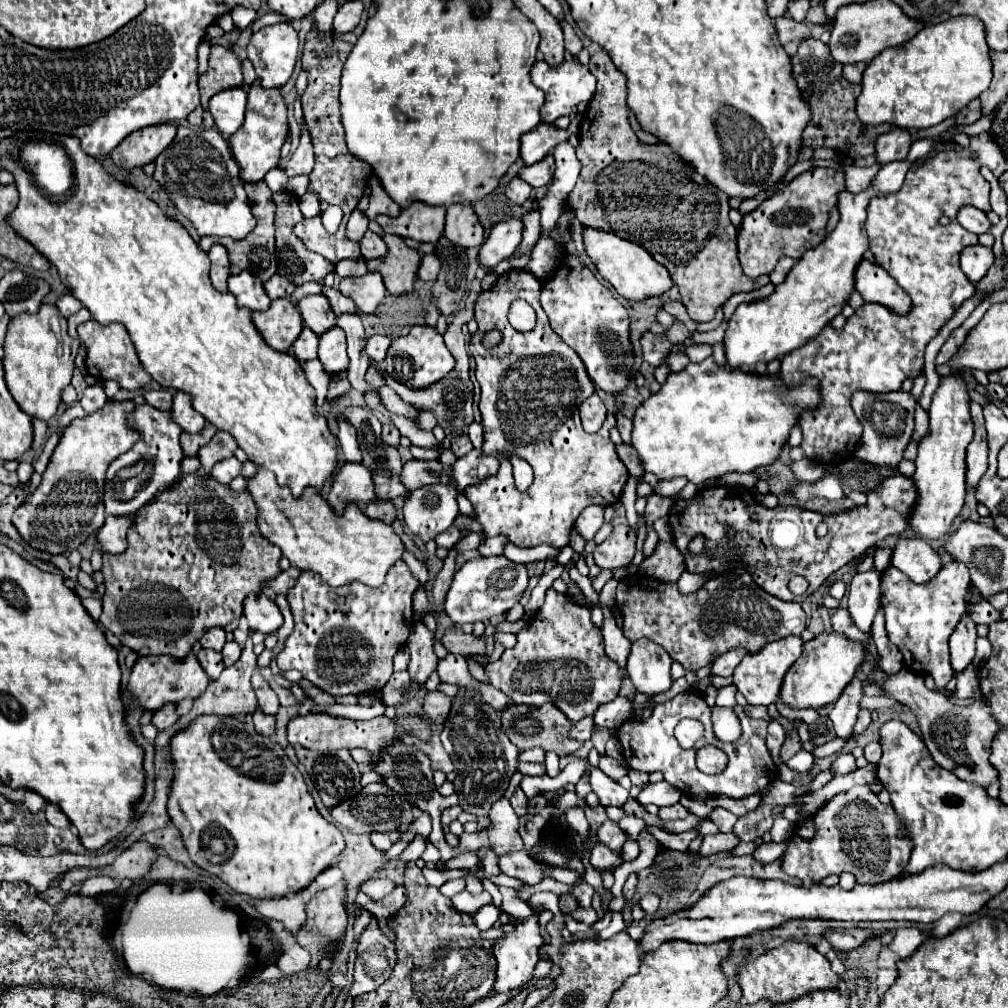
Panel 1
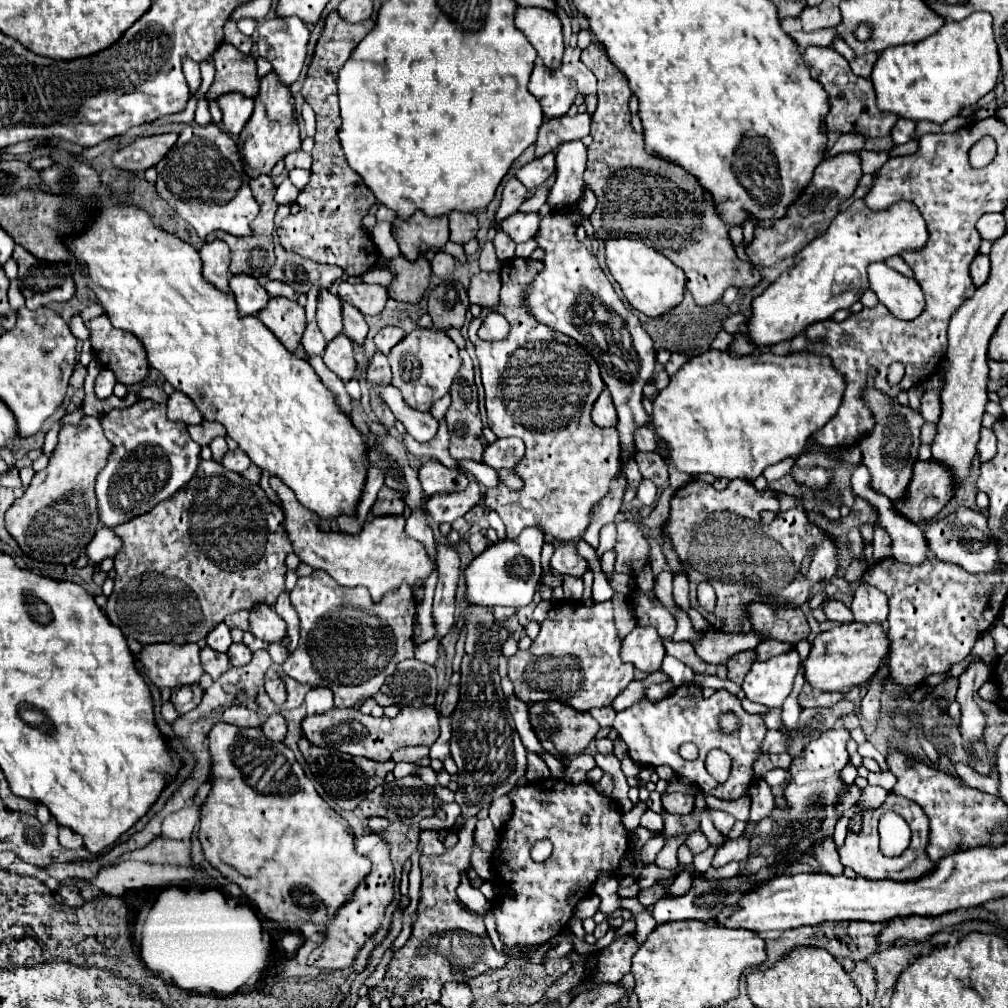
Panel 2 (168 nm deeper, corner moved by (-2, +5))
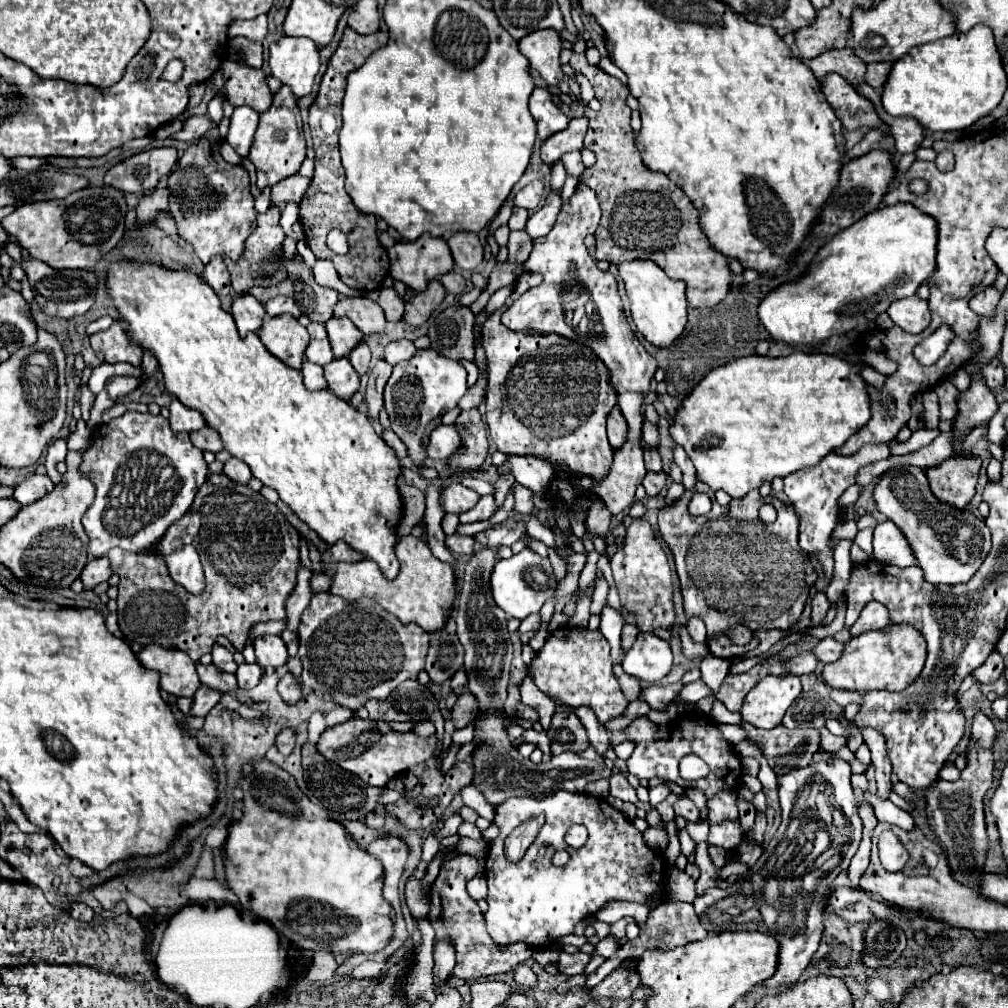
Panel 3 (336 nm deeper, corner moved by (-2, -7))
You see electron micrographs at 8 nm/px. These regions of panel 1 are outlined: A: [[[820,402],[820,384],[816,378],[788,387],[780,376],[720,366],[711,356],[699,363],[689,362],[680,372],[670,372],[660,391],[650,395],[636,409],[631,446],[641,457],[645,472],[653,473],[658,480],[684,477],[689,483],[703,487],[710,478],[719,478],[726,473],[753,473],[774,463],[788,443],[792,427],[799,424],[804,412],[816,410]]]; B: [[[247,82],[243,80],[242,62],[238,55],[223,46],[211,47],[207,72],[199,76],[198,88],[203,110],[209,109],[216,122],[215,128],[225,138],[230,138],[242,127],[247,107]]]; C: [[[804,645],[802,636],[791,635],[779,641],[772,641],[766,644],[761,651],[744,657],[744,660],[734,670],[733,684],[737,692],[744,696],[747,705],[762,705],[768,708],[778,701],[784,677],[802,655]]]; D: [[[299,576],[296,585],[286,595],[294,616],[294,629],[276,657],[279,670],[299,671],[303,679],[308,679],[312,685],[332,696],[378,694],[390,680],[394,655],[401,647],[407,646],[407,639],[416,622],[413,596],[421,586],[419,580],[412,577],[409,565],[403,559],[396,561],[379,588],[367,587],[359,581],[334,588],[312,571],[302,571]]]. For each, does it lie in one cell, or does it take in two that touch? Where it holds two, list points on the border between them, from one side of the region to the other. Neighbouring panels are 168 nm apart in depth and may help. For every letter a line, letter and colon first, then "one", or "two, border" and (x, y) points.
A: one
B: two, border (245, 87), (235, 86), (217, 92), (208, 101), (209, 108)
C: one
D: one

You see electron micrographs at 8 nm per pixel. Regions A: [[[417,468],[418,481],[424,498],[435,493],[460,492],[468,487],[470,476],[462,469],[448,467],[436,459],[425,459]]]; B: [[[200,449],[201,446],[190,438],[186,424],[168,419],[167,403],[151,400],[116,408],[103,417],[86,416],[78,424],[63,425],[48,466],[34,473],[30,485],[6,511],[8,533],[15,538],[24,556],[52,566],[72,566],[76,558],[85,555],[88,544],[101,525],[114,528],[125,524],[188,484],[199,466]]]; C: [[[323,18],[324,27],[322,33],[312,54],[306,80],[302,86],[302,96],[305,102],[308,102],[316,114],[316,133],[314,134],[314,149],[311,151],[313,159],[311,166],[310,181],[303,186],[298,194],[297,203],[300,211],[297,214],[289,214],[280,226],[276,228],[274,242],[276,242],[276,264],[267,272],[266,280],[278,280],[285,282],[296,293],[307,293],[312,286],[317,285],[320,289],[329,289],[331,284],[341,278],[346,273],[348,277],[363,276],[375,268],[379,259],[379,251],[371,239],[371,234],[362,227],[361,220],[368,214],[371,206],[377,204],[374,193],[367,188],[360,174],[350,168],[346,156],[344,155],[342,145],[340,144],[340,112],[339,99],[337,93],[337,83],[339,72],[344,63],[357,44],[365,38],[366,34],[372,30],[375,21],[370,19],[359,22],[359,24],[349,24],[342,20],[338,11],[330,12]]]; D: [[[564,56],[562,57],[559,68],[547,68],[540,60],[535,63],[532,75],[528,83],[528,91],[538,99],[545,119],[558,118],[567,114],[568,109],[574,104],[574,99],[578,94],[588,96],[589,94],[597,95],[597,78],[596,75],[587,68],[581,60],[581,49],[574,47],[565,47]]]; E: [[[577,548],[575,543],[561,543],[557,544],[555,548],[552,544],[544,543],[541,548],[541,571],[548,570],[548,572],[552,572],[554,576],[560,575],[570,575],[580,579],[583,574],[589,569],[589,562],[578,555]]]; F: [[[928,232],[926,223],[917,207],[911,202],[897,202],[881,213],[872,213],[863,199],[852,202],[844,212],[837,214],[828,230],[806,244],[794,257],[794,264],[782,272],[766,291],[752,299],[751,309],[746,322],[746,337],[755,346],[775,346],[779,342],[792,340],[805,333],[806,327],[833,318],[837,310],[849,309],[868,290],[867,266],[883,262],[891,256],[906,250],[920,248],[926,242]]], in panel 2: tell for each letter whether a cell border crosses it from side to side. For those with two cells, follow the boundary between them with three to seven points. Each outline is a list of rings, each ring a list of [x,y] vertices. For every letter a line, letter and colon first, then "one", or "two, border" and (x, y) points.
A: one
B: two, border (101, 417), (104, 435), (113, 446), (94, 481), (94, 495), (101, 524)
C: two, border (276, 233), (279, 242), (284, 247), (299, 253), (303, 257), (335, 264), (345, 272)
D: one
E: two, border (555, 548), (550, 558), (550, 564), (559, 573)
F: one

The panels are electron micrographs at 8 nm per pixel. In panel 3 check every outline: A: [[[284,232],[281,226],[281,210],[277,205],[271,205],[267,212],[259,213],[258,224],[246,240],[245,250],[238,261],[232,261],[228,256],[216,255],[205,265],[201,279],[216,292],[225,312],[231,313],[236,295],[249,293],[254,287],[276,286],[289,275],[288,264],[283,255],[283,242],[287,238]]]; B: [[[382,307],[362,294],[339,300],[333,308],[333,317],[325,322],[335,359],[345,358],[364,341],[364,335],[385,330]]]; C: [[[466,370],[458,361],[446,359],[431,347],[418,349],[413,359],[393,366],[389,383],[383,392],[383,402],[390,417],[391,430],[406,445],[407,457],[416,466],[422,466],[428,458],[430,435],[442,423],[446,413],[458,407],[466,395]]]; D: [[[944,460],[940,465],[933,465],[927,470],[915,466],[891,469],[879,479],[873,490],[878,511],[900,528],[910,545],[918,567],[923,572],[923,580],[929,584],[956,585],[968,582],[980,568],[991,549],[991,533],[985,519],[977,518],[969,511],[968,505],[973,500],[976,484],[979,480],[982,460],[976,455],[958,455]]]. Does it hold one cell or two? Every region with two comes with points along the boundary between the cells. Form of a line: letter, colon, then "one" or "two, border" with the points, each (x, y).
A: two, border (223, 257), (222, 261), (229, 274), (231, 288), (236, 294)
B: two, border (333, 317), (344, 316), (363, 335)
C: one
D: two, border (926, 470), (929, 488), (941, 501), (958, 508), (967, 508)

